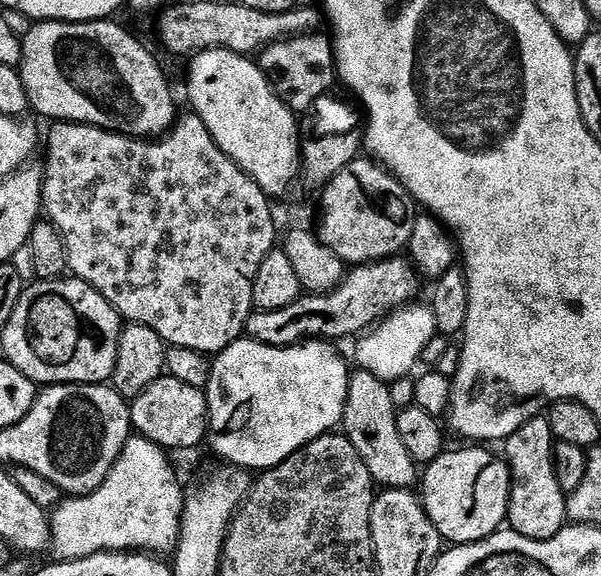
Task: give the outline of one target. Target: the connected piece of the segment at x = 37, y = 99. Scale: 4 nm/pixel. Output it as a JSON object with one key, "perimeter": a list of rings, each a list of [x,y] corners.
{"perimeter":[[[114,19],[86,20],[85,22],[69,22],[68,20],[45,20],[30,25],[27,36],[22,37],[23,57],[19,63],[20,78],[24,80],[25,92],[28,95],[30,107],[41,115],[48,116],[51,122],[70,122],[72,124],[92,124],[98,128],[104,128],[107,132],[119,132],[122,136],[137,136],[140,138],[162,138],[175,127],[177,111],[175,112],[175,96],[171,93],[171,84],[159,65],[159,60],[134,36],[126,32],[119,24],[114,24]]]}

